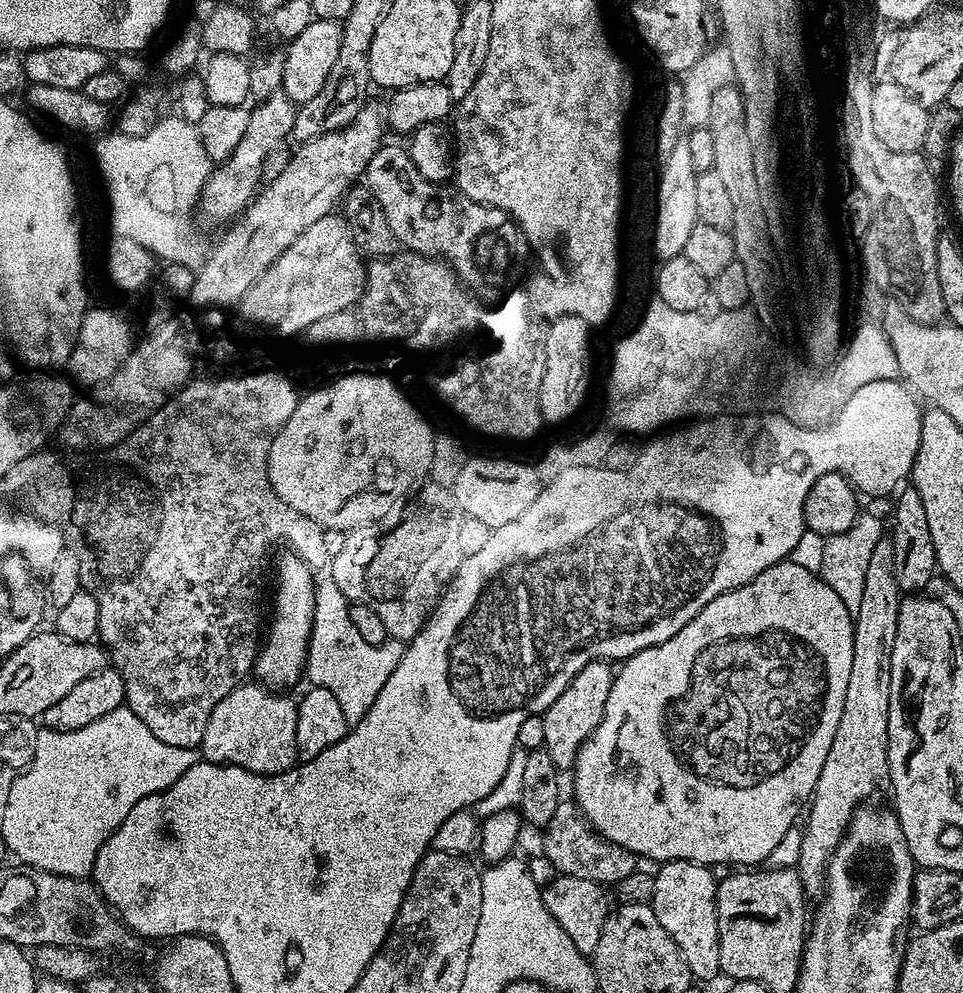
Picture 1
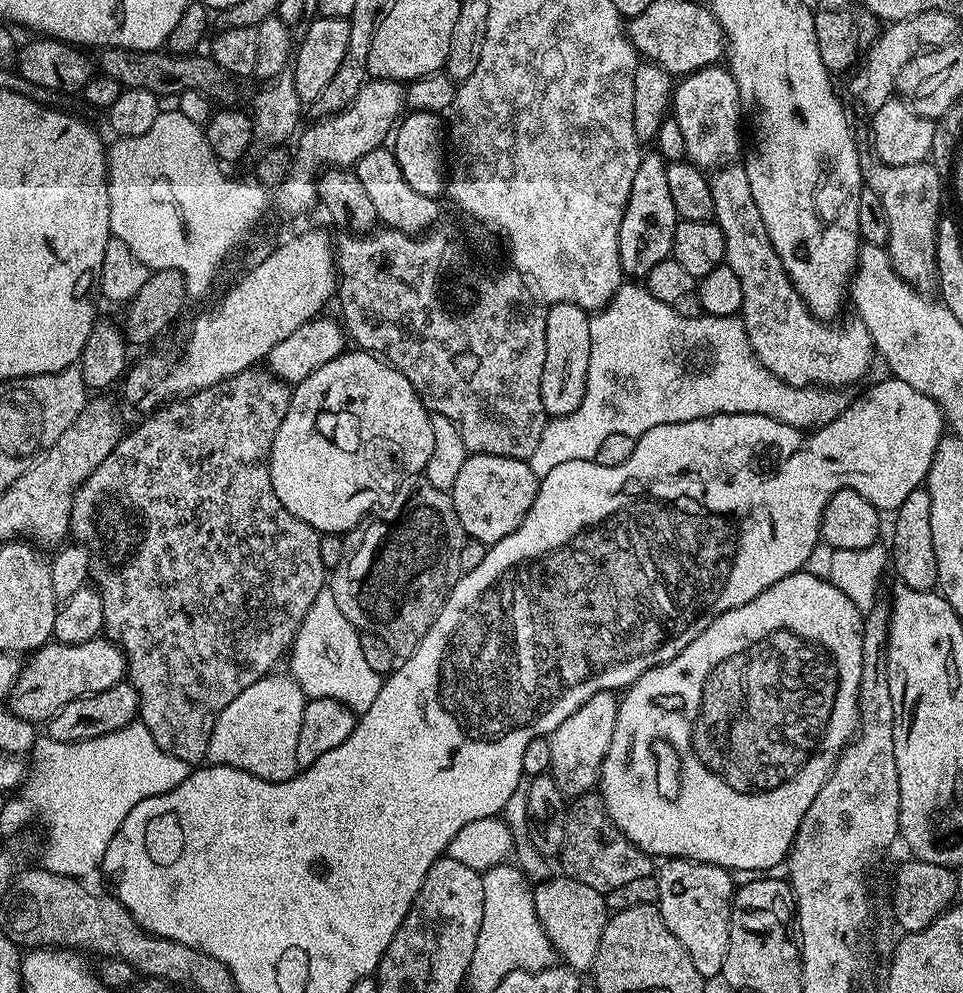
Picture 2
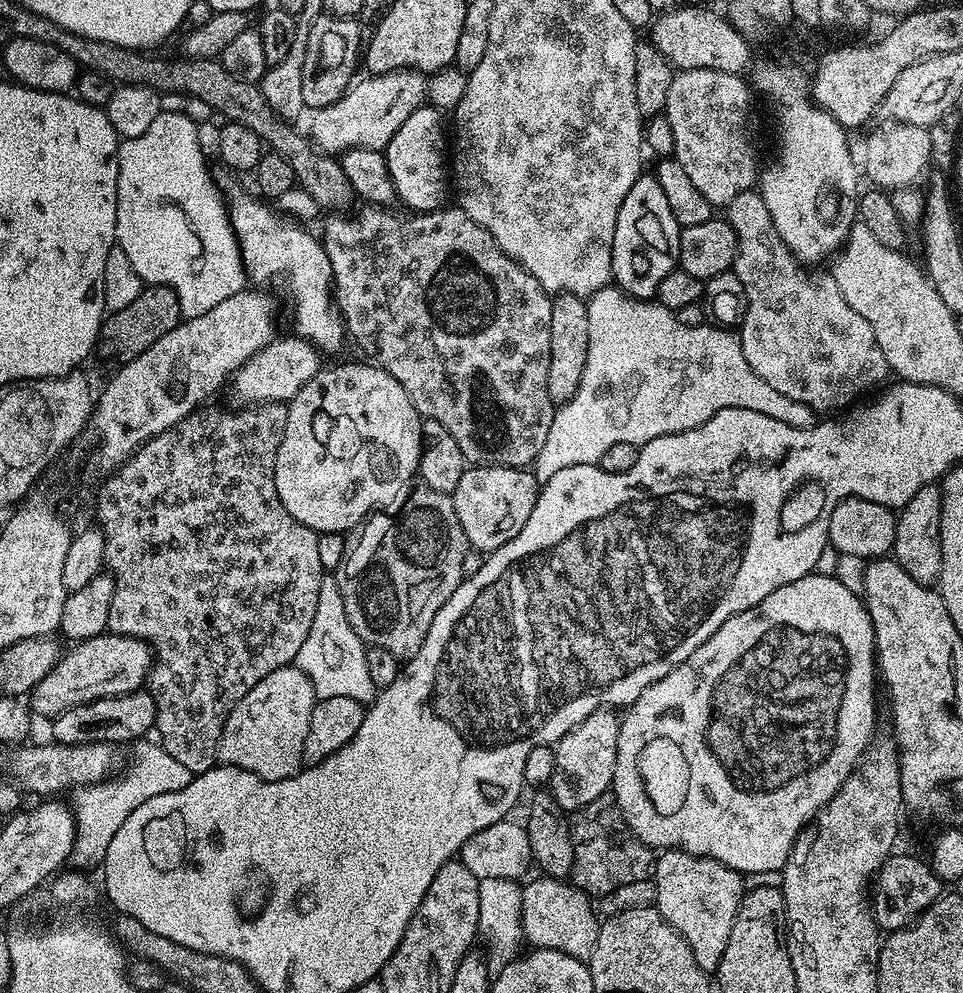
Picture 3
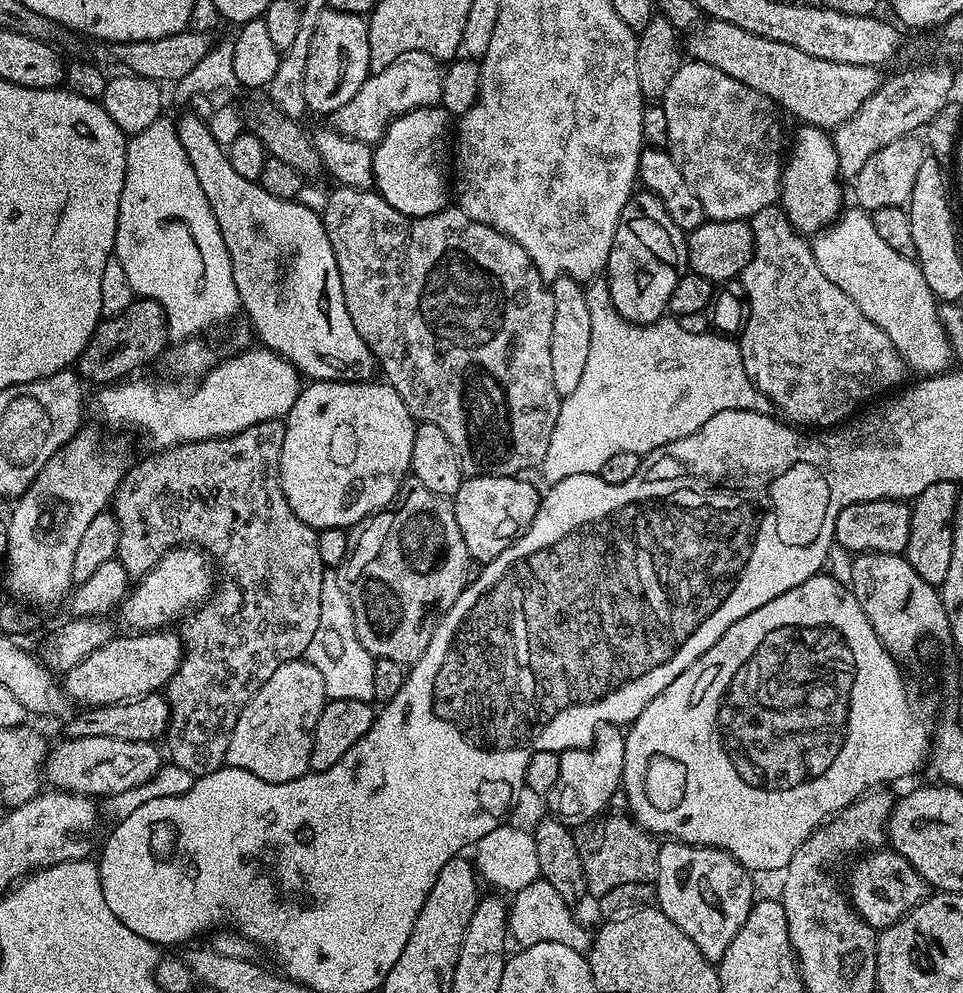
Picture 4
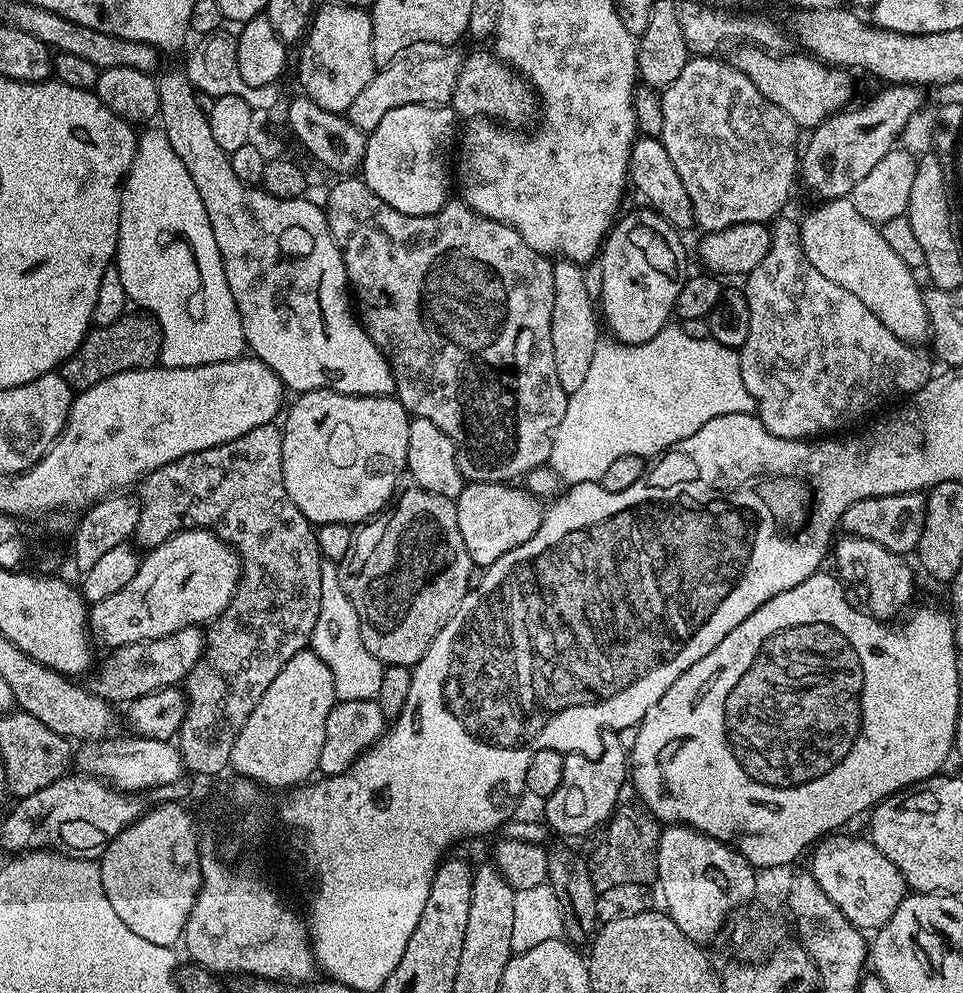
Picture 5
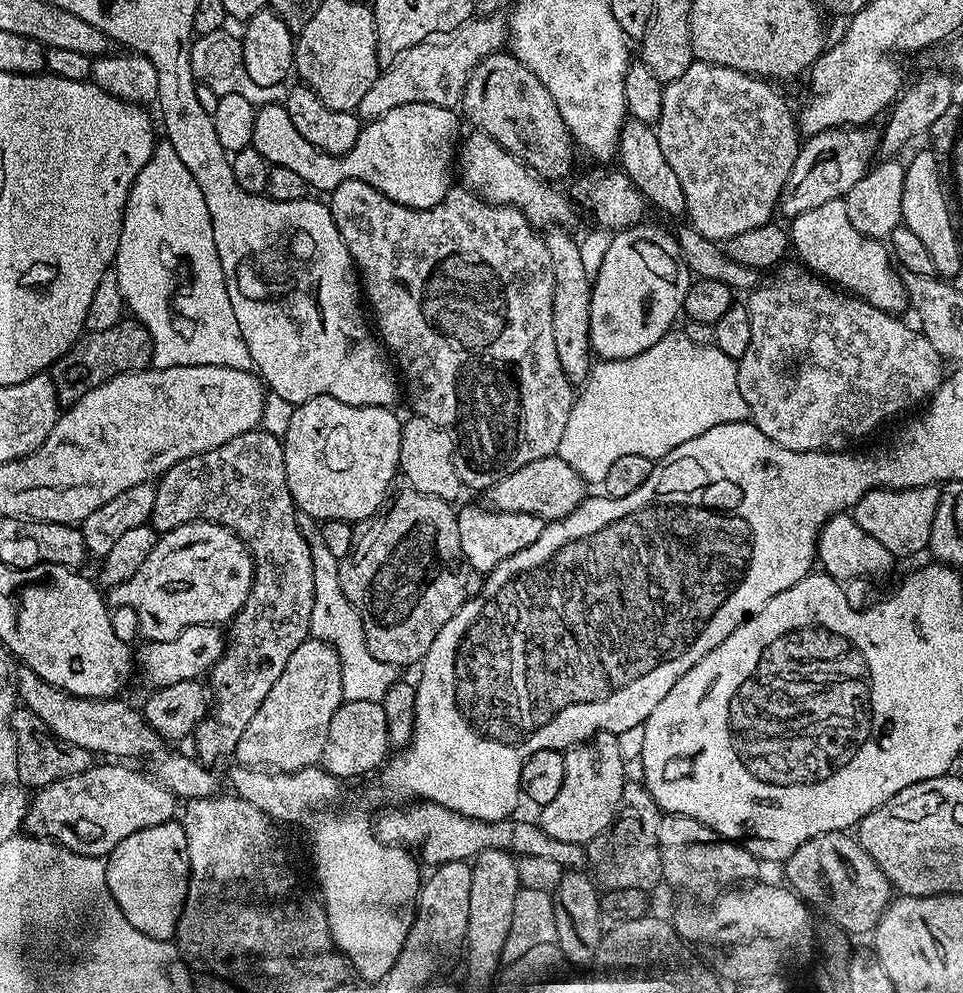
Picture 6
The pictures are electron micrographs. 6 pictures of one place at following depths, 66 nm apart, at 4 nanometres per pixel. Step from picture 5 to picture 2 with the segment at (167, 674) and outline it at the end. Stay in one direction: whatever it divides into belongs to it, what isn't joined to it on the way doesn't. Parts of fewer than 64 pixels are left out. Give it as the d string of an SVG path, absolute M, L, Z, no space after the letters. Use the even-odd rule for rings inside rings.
M97 638L81 644L49 642L27 657L6 704L18 718L39 725L51 720L57 712L78 698L110 690L125 679L127 670L128 662L124 653L107 638Z

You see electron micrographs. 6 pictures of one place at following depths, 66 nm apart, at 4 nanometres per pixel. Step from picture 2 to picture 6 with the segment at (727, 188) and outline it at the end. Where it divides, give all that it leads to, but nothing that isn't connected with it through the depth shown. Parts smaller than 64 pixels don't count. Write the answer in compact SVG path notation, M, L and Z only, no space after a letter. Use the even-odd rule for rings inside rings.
M785 263L775 273L777 276L769 282L768 288L757 286L752 289L747 297L746 307L750 324L750 342L746 347L744 356L738 360L736 365L738 390L742 394L742 398L746 398L751 423L756 424L758 430L762 430L762 434L766 434L766 438L770 438L770 442L778 442L778 446L795 452L844 450L852 446L848 444L862 439L863 436L870 435L879 424L886 423L891 416L896 416L899 412L914 407L915 404L921 403L920 405L923 405L925 401L935 396L936 389L939 388L942 379L942 371L940 372L942 358L934 350L934 346L930 346L930 342L925 338L923 332L915 327L912 327L913 329L907 328L900 321L900 318L897 318L891 312L883 312L874 306L870 306L865 300L853 298L848 294L841 294L835 287L829 286L821 277L813 274L799 263L787 264Z

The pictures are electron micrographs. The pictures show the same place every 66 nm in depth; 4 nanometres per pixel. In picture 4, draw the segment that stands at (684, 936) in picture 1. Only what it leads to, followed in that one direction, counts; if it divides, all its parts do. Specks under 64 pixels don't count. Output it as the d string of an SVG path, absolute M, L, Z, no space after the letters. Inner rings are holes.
M669 839L660 844L658 854L658 874L654 881L656 886L656 904L660 911L702 950L702 958L718 962L726 954L726 946L734 942L734 934L742 930L746 914L750 914L754 903L752 896L753 873L741 866L732 856L727 856L717 848L703 848L701 844L683 844L680 840Z

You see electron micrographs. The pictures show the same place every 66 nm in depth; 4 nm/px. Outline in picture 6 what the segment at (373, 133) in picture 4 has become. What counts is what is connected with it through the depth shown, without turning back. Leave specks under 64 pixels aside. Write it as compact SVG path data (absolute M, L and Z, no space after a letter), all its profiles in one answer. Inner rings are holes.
M503 15L473 18L452 32L439 32L421 44L415 44L397 56L389 68L383 69L380 76L366 90L362 102L358 102L356 112L361 121L378 120L394 106L407 104L433 104L455 109L464 97L466 82L472 71L486 57L501 51L508 39L508 29Z

